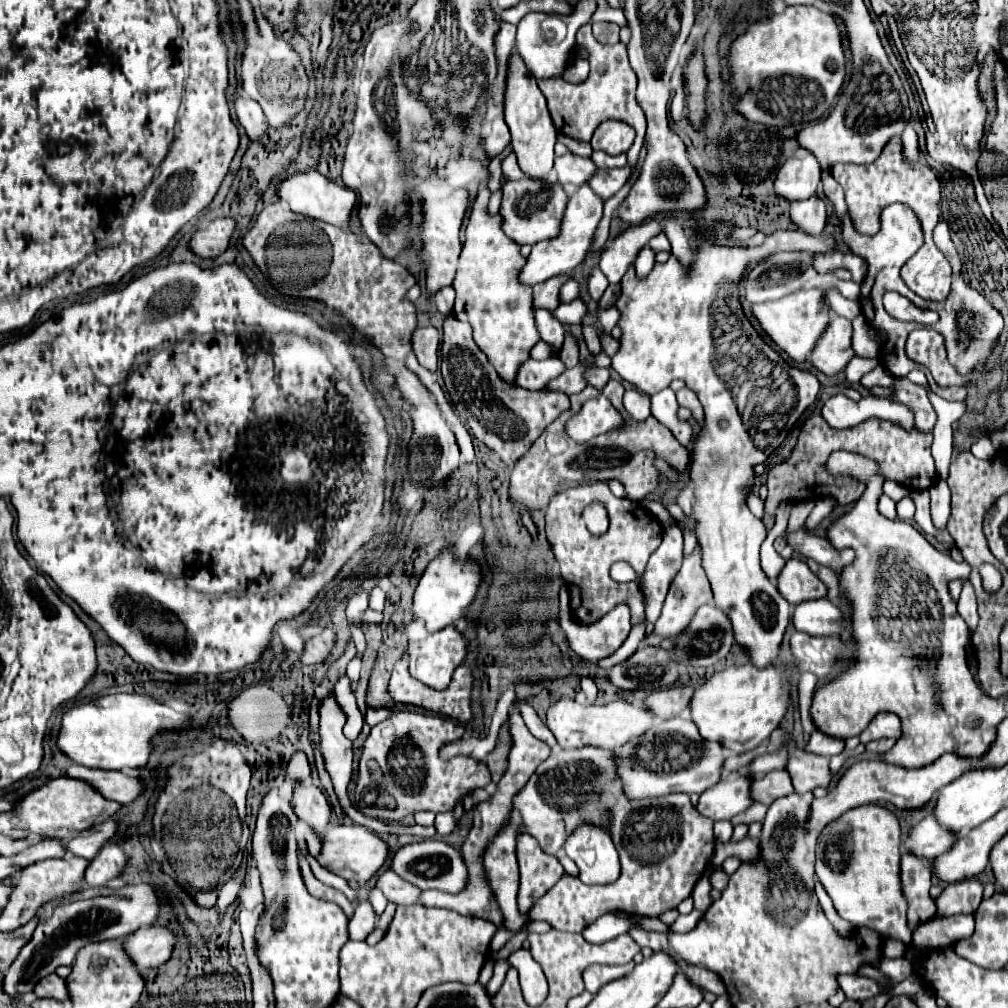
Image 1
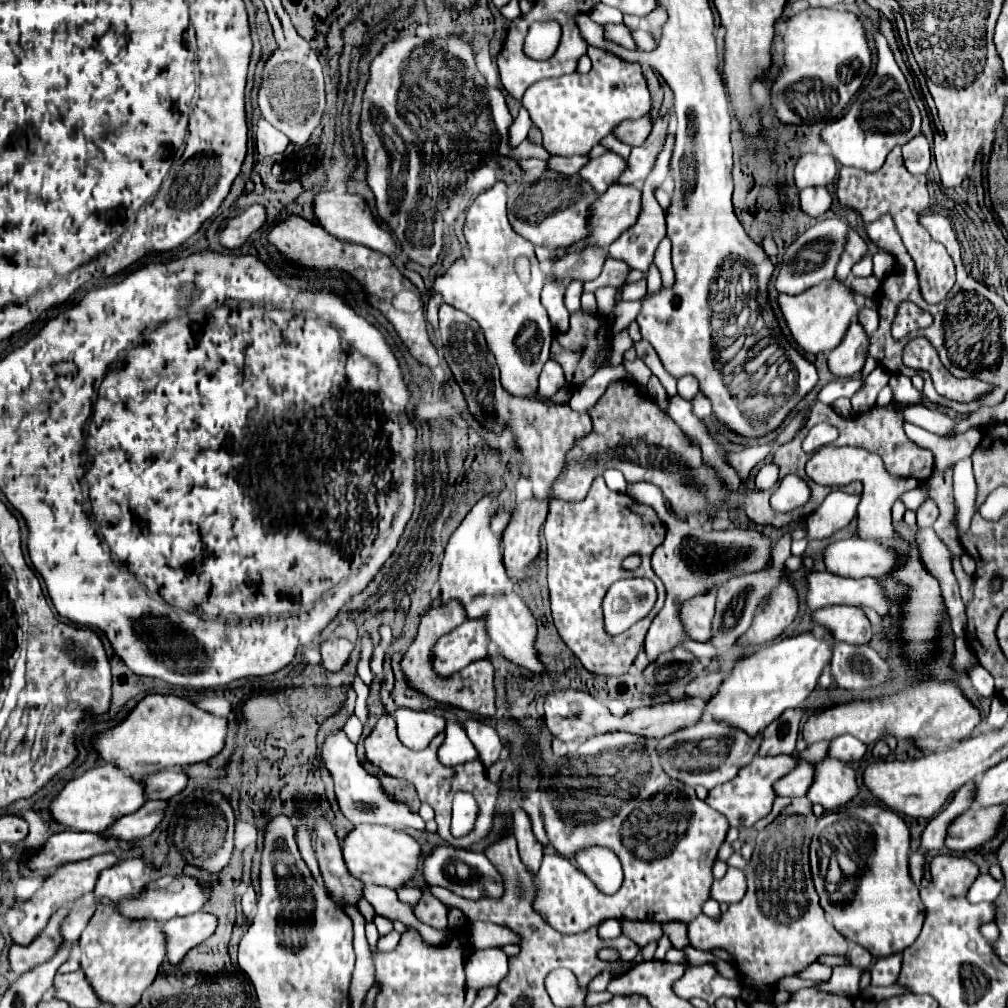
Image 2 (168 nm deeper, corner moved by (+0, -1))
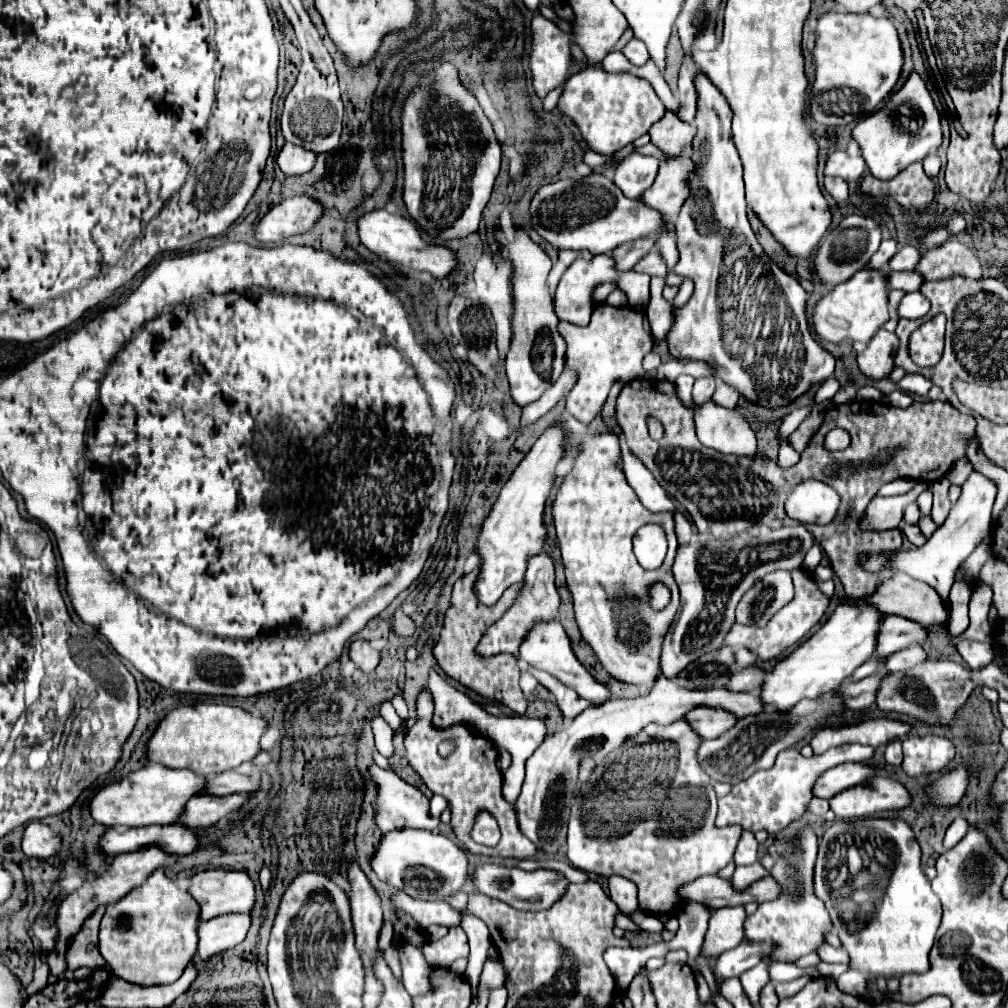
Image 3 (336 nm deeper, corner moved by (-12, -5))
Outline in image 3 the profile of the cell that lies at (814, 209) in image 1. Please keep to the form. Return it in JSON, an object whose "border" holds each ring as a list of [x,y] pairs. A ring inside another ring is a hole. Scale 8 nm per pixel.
{"border":[[[826,178],[824,180],[824,190],[840,204],[848,200],[848,184],[842,178]]]}

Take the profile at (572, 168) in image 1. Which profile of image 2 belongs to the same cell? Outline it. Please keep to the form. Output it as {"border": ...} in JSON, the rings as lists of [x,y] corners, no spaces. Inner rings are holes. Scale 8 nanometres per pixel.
{"border":[[[608,152],[600,158],[590,160],[580,170],[580,176],[586,182],[590,182],[598,194],[604,194],[604,190],[608,190],[608,186],[620,178],[620,174],[624,172],[624,166],[628,166],[628,162],[622,156]]]}

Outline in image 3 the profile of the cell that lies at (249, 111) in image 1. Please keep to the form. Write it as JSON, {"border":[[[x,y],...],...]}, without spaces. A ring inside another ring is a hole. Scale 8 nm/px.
{"border":[[[286,142],[276,156],[276,164],[284,174],[304,174],[314,166],[314,158],[316,154],[312,150]]]}

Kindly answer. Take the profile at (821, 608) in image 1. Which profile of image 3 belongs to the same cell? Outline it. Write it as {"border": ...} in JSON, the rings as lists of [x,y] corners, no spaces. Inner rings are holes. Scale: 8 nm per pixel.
{"border":[[[884,616],[878,636],[876,636],[876,654],[878,656],[890,656],[912,642],[924,642],[928,636],[928,630],[922,624],[910,622],[900,616]]]}

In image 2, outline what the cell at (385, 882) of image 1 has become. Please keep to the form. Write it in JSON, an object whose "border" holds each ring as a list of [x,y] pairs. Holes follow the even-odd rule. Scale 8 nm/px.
{"border":[[[424,886],[422,890],[424,890],[424,896],[422,896],[422,900],[414,906],[416,918],[418,918],[420,922],[424,922],[424,924],[430,924],[430,926],[436,928],[436,930],[444,930],[444,928],[448,926],[448,920],[446,920],[448,910],[446,910],[446,906],[444,906],[440,900],[436,900],[436,898],[428,892],[426,886]]]}

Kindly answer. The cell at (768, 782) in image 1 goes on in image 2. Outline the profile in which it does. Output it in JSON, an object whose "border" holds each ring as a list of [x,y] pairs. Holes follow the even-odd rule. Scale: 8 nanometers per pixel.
{"border":[[[804,762],[796,770],[792,770],[790,774],[786,774],[784,778],[780,778],[776,782],[774,790],[776,790],[778,796],[790,796],[790,798],[806,796],[808,788],[814,782],[814,774],[816,774],[816,764]]]}

